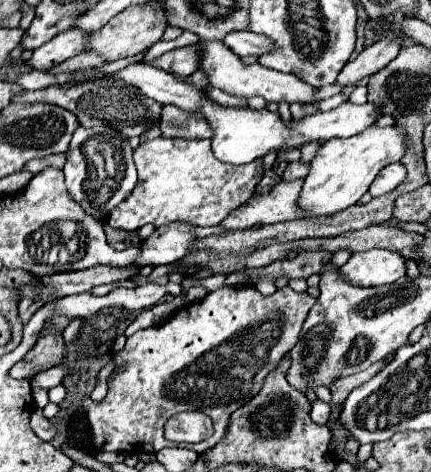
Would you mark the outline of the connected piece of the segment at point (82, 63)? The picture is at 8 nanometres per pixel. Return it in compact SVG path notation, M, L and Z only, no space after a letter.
M84 52L75 57L72 57L55 67L51 67L47 73L51 75L61 75L67 71L83 70L93 67L100 67L106 63L105 59L93 52Z

